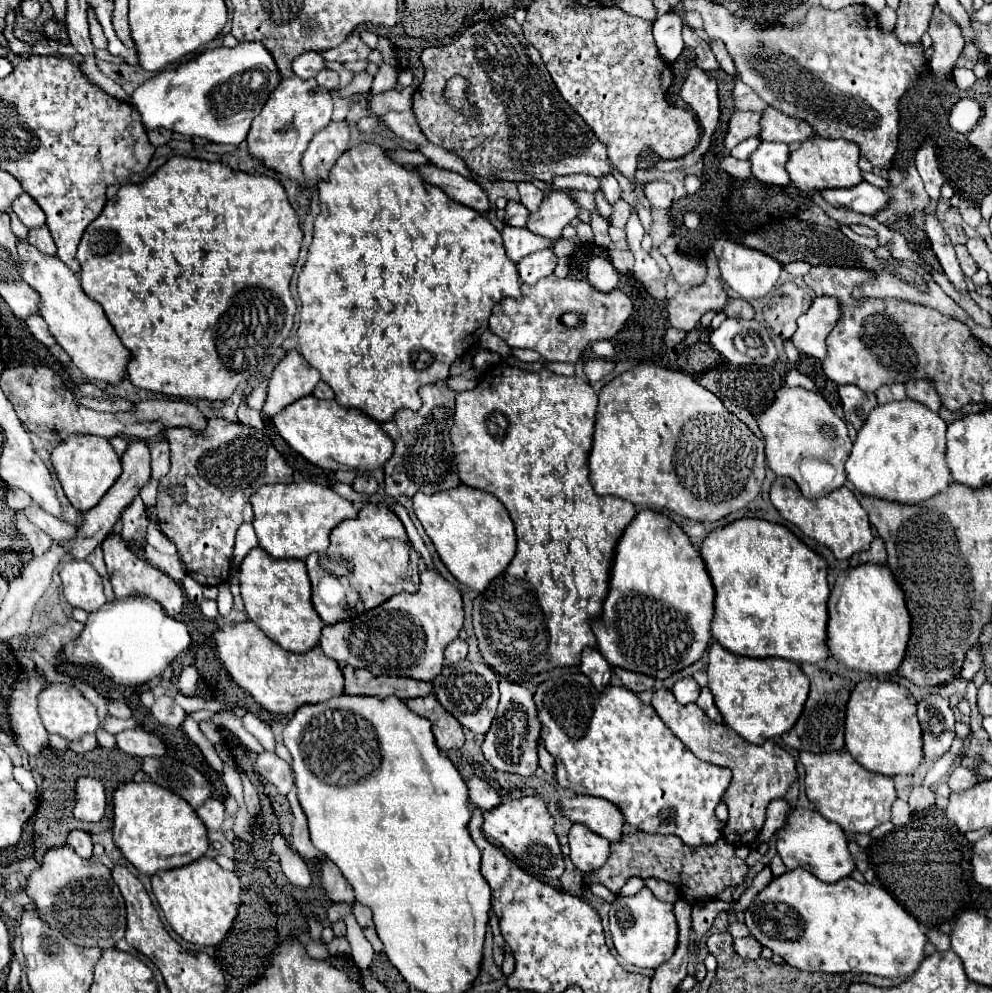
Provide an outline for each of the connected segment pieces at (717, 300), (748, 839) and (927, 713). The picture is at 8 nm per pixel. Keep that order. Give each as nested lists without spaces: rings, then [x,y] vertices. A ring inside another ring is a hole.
[[[712,251],[706,253],[706,265],[708,265],[708,275],[700,287],[682,291],[670,299],[668,319],[670,319],[672,327],[692,331],[704,313],[708,313],[708,311],[722,313],[724,307],[728,305],[730,295],[722,287],[718,263],[716,263],[716,257]]]
[[[658,689],[652,697],[652,707],[660,715],[660,719],[668,725],[668,729],[686,743],[688,749],[692,749],[700,759],[712,761],[716,765],[728,767],[732,771],[732,783],[722,795],[722,801],[726,803],[730,815],[722,829],[724,841],[732,843],[732,847],[750,847],[762,829],[766,805],[772,799],[780,799],[786,795],[790,785],[798,779],[796,773],[796,761],[790,753],[786,753],[776,741],[768,739],[764,745],[752,745],[744,741],[740,735],[736,735],[732,729],[714,723],[708,719],[708,715],[696,705],[680,705],[676,703],[672,691]]]
[[[928,695],[918,703],[918,721],[922,727],[922,749],[926,761],[940,759],[952,745],[954,733],[954,713],[948,699],[940,695]]]

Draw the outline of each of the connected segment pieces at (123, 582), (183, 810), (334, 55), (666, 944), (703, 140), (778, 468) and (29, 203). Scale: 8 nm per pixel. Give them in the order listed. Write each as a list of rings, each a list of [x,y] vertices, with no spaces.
[[[118,533],[108,535],[108,539],[104,539],[104,543],[102,543],[102,549],[104,549],[104,561],[106,561],[108,577],[110,577],[112,589],[114,589],[114,593],[116,593],[118,599],[130,597],[130,595],[140,595],[140,597],[144,595],[144,597],[150,597],[150,599],[158,601],[162,605],[162,609],[170,617],[176,617],[180,613],[180,609],[182,609],[182,597],[184,597],[180,585],[176,581],[172,583],[172,579],[166,573],[162,573],[160,569],[150,567],[146,561],[142,561],[140,557],[136,557]]]
[[[152,781],[120,783],[114,789],[112,805],[114,843],[122,855],[144,875],[192,863],[208,849],[208,831],[192,807],[172,791]]]
[[[352,32],[338,47],[328,51],[320,51],[324,59],[342,64],[368,58],[371,49],[362,42],[359,32]]]
[[[648,887],[636,895],[618,897],[610,907],[610,935],[618,955],[624,961],[640,969],[656,969],[660,963],[668,961],[676,949],[678,925],[674,919],[674,907],[672,903],[656,899]]]
[[[690,69],[688,77],[682,85],[680,97],[684,99],[684,103],[688,103],[694,113],[698,115],[700,127],[702,127],[702,135],[700,135],[700,143],[696,145],[694,151],[690,151],[686,157],[682,159],[660,159],[654,167],[658,171],[674,171],[674,169],[686,169],[696,165],[702,155],[710,149],[712,143],[712,135],[718,127],[718,119],[720,119],[720,109],[718,109],[718,89],[716,89],[716,79],[712,79],[706,71],[702,69]]]
[[[782,387],[776,393],[776,403],[764,411],[758,419],[758,427],[766,441],[766,461],[768,467],[780,475],[790,477],[800,487],[802,495],[808,499],[816,499],[818,495],[812,495],[808,491],[808,483],[800,475],[800,461],[802,459],[820,459],[830,463],[836,469],[836,475],[832,479],[832,489],[838,489],[846,483],[846,471],[844,463],[850,457],[852,441],[846,431],[846,423],[834,415],[826,399],[814,391],[806,391],[802,387]]]
[[[22,193],[14,203],[12,203],[12,209],[14,213],[18,215],[18,219],[28,227],[42,227],[46,223],[46,215],[44,211],[40,209],[40,205],[26,193]]]

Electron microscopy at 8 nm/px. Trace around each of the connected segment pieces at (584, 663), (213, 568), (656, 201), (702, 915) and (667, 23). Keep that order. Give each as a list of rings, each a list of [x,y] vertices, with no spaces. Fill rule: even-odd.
[[[586,647],[582,651],[582,659],[578,669],[590,677],[590,681],[594,683],[594,687],[598,691],[602,691],[612,675],[612,667],[606,663],[606,659],[600,655],[600,651],[596,647]]]
[[[210,419],[204,431],[174,427],[166,437],[172,465],[158,487],[160,529],[176,545],[192,579],[200,585],[226,583],[236,529],[242,521],[252,521],[250,495],[268,483],[292,483],[292,469],[264,433],[242,423]]]
[[[652,181],[652,183],[646,183],[644,195],[648,197],[654,211],[664,211],[664,209],[668,209],[672,205],[674,189],[666,181]]]
[[[714,899],[714,901],[708,901],[708,903],[698,903],[694,905],[694,911],[692,911],[692,929],[694,929],[694,939],[700,941],[704,933],[708,933],[714,917],[720,913],[720,911],[728,911],[730,909],[730,903],[726,901],[720,901],[720,899]]]
[[[676,11],[664,13],[654,21],[654,39],[658,45],[658,53],[668,61],[676,61],[676,57],[684,49],[682,41],[682,17]]]

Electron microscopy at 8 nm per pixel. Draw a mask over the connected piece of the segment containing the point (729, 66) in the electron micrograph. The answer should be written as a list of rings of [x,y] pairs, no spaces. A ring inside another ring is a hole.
[[[710,41],[710,46],[710,49],[712,49],[712,53],[714,53],[721,68],[726,71],[726,73],[728,73],[729,75],[733,77],[738,77],[738,74],[735,70],[734,62],[728,54],[724,43],[721,41],[716,43],[714,41]]]

